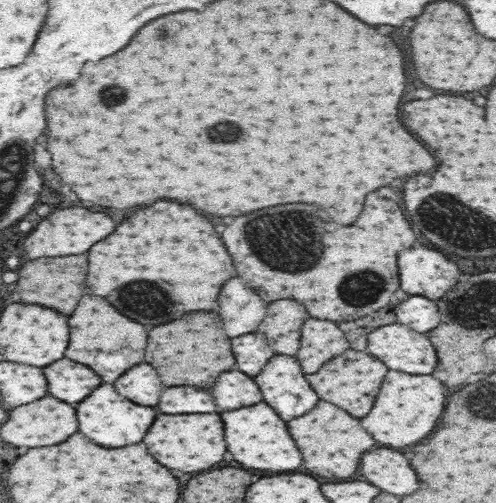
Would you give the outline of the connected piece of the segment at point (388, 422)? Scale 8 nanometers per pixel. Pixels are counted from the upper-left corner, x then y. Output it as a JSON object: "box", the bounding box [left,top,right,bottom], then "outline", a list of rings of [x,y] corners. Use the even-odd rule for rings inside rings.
{"box":[361,371,447,449],"outline":[[[389,371],[375,397],[373,409],[361,419],[361,423],[377,443],[389,445],[391,449],[419,443],[429,435],[433,425],[437,425],[443,413],[445,389],[447,387],[431,375],[403,375],[399,371]]]}

